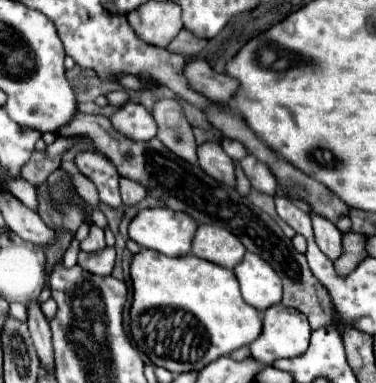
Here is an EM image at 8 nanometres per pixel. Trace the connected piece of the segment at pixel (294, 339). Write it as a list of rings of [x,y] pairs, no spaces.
[[[282,304],[270,306],[262,316],[262,332],[248,346],[250,354],[264,364],[280,358],[294,358],[306,352],[310,340],[310,324],[306,316]]]

